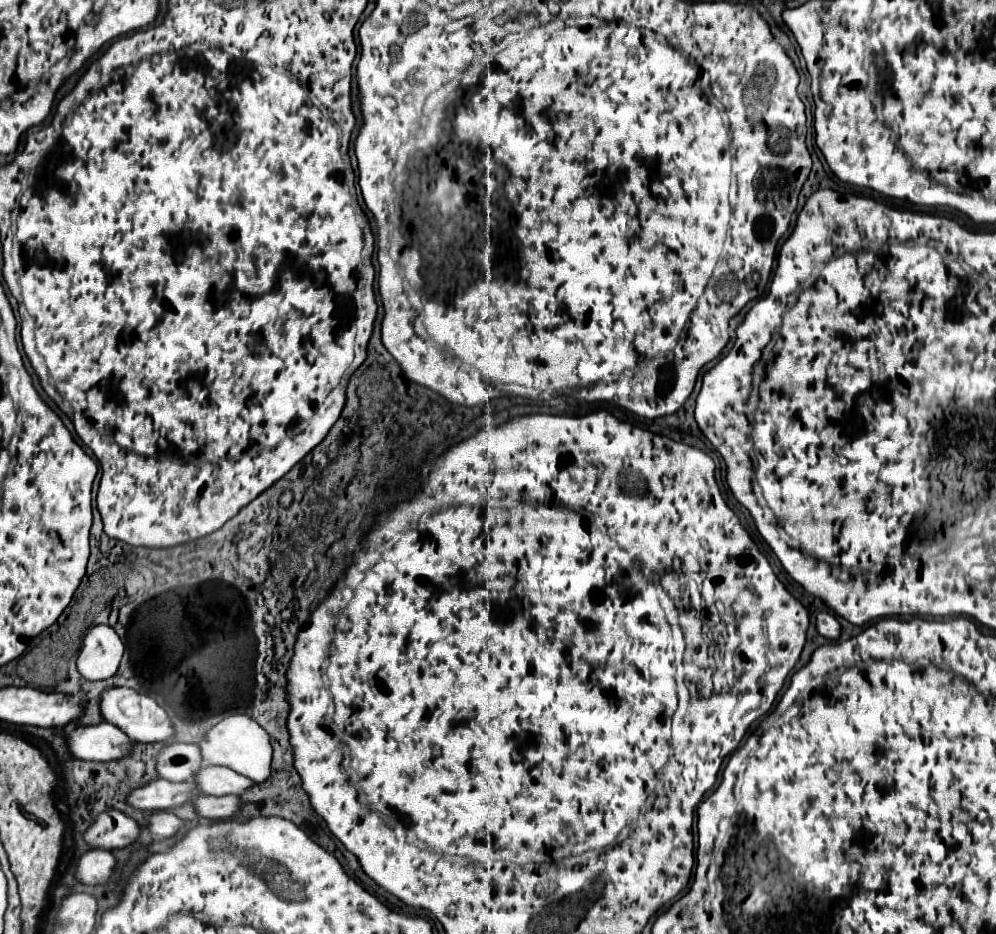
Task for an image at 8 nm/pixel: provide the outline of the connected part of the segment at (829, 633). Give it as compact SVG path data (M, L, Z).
M820 612L816 616L816 630L818 630L818 634L822 634L824 638L830 638L830 640L840 636L838 620L832 614L828 614L828 612Z

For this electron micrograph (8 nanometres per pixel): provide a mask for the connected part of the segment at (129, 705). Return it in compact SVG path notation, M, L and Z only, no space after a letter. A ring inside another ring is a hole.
M126 686L108 688L108 690L102 692L102 696L100 696L100 714L102 714L104 722L114 724L124 734L128 734L128 738L132 738L134 742L166 742L174 734L170 718L164 712L164 708L158 706L156 700L148 698L146 694L140 694L132 688L126 688Z

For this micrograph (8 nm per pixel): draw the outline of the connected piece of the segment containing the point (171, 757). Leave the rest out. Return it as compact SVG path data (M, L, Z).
M172 742L160 750L156 756L156 772L158 776L170 782L188 782L196 768L202 766L200 750L196 744Z

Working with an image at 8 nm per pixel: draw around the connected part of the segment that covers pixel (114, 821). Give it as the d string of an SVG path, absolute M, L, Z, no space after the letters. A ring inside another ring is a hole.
M108 810L96 816L96 820L82 834L90 848L116 850L132 844L140 832L140 826L118 810Z

